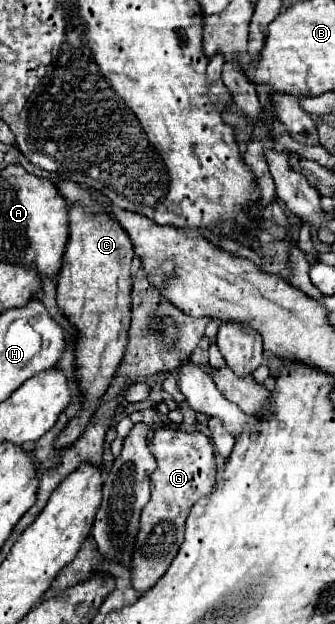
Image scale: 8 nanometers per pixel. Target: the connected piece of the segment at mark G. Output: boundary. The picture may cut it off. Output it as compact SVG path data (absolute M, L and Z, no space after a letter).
M161 427L153 433L149 449L157 459L157 469L151 475L151 499L141 511L139 533L135 539L131 561L131 585L139 593L155 585L155 581L165 573L165 569L177 555L179 541L183 541L185 517L195 501L213 491L217 473L213 445L199 431L185 433L179 429Z

